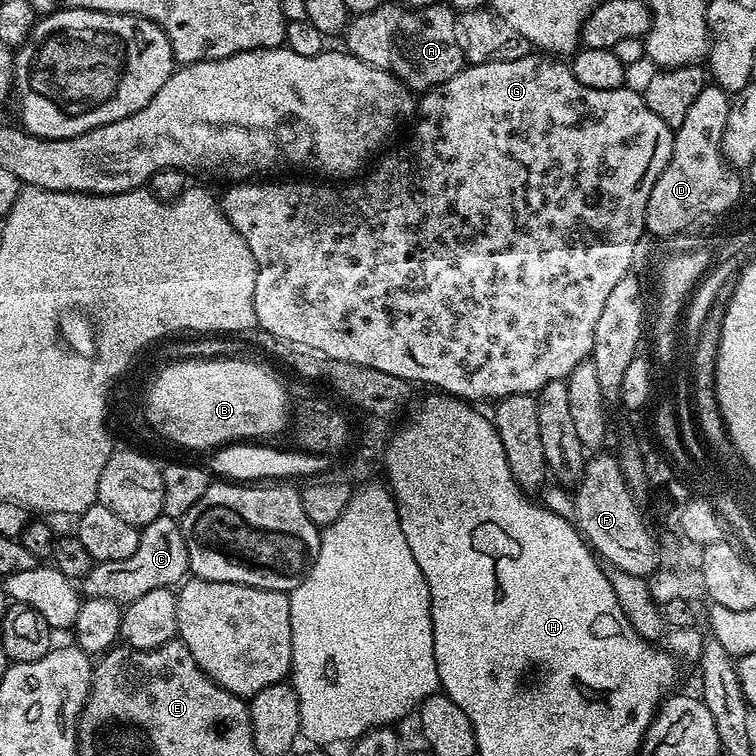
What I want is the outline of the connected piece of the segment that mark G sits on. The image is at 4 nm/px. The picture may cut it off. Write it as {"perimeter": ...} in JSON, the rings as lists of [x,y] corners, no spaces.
{"perimeter":[[[529,54],[529,55],[526,55],[526,56],[523,56],[523,57],[522,57],[522,58],[518,58],[518,59],[517,59],[517,60],[515,60],[515,61],[514,61],[514,62],[482,62],[482,63],[481,63],[481,64],[468,64],[468,65],[467,65],[467,66],[465,66],[465,68],[464,68],[464,69],[463,69],[463,70],[462,70],[462,71],[461,71],[461,72],[459,72],[459,73],[458,73],[458,74],[454,74],[454,78],[450,78],[450,79],[449,79],[449,80],[447,80],[447,81],[446,81],[446,82],[445,82],[445,84],[436,84],[436,85],[434,85],[434,86],[433,86],[433,88],[429,88],[429,89],[428,89],[428,91],[427,91],[427,92],[425,92],[425,93],[423,93],[423,95],[421,95],[421,96],[420,96],[420,97],[419,97],[419,100],[418,100],[418,111],[417,111],[417,112],[416,112],[416,113],[415,113],[415,116],[414,116],[414,121],[415,121],[415,120],[416,120],[416,125],[414,125],[414,126],[413,126],[413,128],[412,128],[412,133],[410,133],[410,134],[409,134],[409,136],[408,136],[408,141],[406,141],[406,142],[405,142],[405,144],[404,144],[404,149],[402,149],[402,150],[401,150],[401,152],[400,152],[400,153],[398,153],[398,154],[397,154],[397,156],[392,156],[392,157],[388,157],[388,156],[384,156],[384,155],[381,155],[381,156],[380,156],[380,157],[379,157],[379,160],[380,160],[380,159],[381,159],[381,160],[380,160],[380,165],[378,165],[378,166],[377,166],[377,168],[376,168],[376,169],[374,169],[374,168],[375,168],[375,167],[373,167],[373,168],[372,168],[372,169],[371,169],[371,170],[368,170],[368,171],[365,171],[365,172],[364,172],[364,173],[363,173],[363,175],[361,175],[361,176],[360,176],[360,177],[359,177],[359,178],[356,178],[356,179],[353,179],[353,180],[352,180],[352,181],[351,181],[351,182],[316,182],[316,183],[320,183],[320,184],[307,184],[307,182],[306,182],[306,181],[304,181],[304,180],[276,180],[276,181],[274,181],[274,182],[273,182],[273,184],[264,184],[264,183],[268,183],[268,182],[236,182],[236,183],[233,183],[233,184],[232,184],[232,185],[231,185],[231,186],[228,186],[228,187],[225,187],[225,188],[228,188],[228,189],[226,189],[226,190],[225,190],[225,192],[224,192],[224,197],[223,197],[223,196],[222,196],[222,195],[221,195],[221,196],[220,196],[220,197],[219,197],[219,200],[218,200],[218,203],[219,203],[219,206],[220,206],[220,208],[221,208],[221,210],[223,210],[223,212],[224,212],[224,216],[225,216],[225,217],[226,217],[226,219],[227,219],[227,220],[228,220],[228,221],[230,221],[230,223],[232,223],[232,225],[233,225],[233,226],[234,226],[234,230],[238,230],[238,234],[242,234],[242,238],[246,238],[246,246],[250,246],[250,254],[254,254],[254,262],[255,262],[255,263],[256,263],[256,281],[255,281],[255,282],[254,282],[254,314],[255,314],[255,315],[256,315],[256,323],[257,323],[257,325],[258,325],[258,328],[259,328],[259,329],[260,329],[260,330],[262,330],[262,331],[269,331],[269,332],[270,332],[270,334],[274,334],[274,335],[275,335],[275,337],[279,337],[279,338],[286,338],[286,339],[290,339],[290,340],[291,340],[291,341],[293,341],[293,342],[302,342],[302,343],[303,343],[303,345],[307,345],[307,346],[310,346],[310,347],[312,347],[312,348],[313,348],[313,349],[314,349],[314,350],[315,350],[315,351],[316,351],[316,353],[320,353],[320,354],[321,354],[321,355],[322,355],[322,356],[328,356],[328,357],[329,357],[329,358],[330,358],[330,359],[340,359],[340,360],[345,360],[345,361],[346,361],[346,362],[354,362],[354,363],[355,363],[355,364],[361,364],[361,365],[362,365],[362,366],[370,366],[370,367],[371,367],[371,368],[373,368],[373,369],[374,369],[374,370],[382,370],[382,371],[383,371],[383,372],[385,372],[385,373],[386,373],[386,374],[394,374],[394,375],[395,375],[395,376],[397,376],[397,377],[398,377],[398,378],[402,378],[402,379],[403,379],[403,380],[407,380],[407,381],[409,381],[409,382],[415,382],[415,383],[416,383],[416,384],[417,384],[417,385],[419,385],[419,384],[418,384],[418,383],[420,383],[420,384],[429,384],[429,386],[430,386],[430,387],[432,387],[432,388],[429,388],[429,389],[432,389],[432,390],[439,390],[439,391],[440,391],[440,392],[441,392],[441,393],[444,393],[444,394],[447,394],[447,395],[449,395],[449,396],[455,396],[455,397],[457,397],[457,398],[459,398],[459,399],[461,399],[461,400],[466,400],[466,401],[469,401],[469,402],[480,402],[480,401],[476,401],[476,400],[489,400],[489,402],[495,402],[495,401],[498,401],[498,400],[501,400],[501,399],[502,399],[502,397],[504,397],[504,396],[513,396],[513,395],[514,395],[514,394],[535,394],[535,393],[537,393],[537,392],[540,392],[540,391],[541,391],[541,390],[542,390],[542,386],[546,386],[546,382],[554,382],[554,381],[555,381],[555,380],[567,380],[567,379],[568,379],[568,376],[569,376],[569,374],[570,374],[570,373],[571,373],[571,372],[572,372],[572,371],[573,371],[573,370],[574,370],[574,366],[578,366],[578,365],[579,365],[579,364],[581,364],[581,363],[582,363],[582,361],[584,361],[584,360],[586,360],[586,359],[589,359],[589,357],[591,357],[591,355],[592,355],[592,347],[593,347],[593,346],[594,346],[594,326],[598,326],[598,317],[600,317],[600,316],[601,316],[601,315],[602,315],[602,306],[606,306],[606,297],[607,297],[607,296],[608,296],[608,295],[610,295],[610,290],[614,290],[614,286],[618,286],[618,282],[622,282],[622,278],[623,278],[623,277],[624,277],[624,276],[626,276],[626,275],[629,275],[629,273],[631,273],[631,272],[632,272],[632,271],[633,271],[633,268],[632,268],[632,263],[634,263],[634,262],[635,262],[635,260],[636,260],[636,243],[638,243],[638,242],[639,242],[639,240],[640,240],[640,235],[642,235],[642,234],[643,234],[643,235],[645,235],[645,232],[646,232],[646,229],[645,229],[645,227],[644,227],[644,219],[645,219],[645,218],[646,218],[646,202],[650,202],[650,190],[654,190],[654,182],[658,182],[658,174],[662,174],[662,170],[666,170],[666,162],[670,162],[670,158],[671,158],[671,157],[672,157],[672,138],[673,138],[673,135],[674,135],[674,129],[673,129],[673,128],[671,128],[671,127],[670,127],[670,126],[666,126],[666,122],[662,122],[662,118],[658,118],[658,114],[654,114],[654,110],[650,110],[650,106],[646,106],[646,102],[645,102],[645,101],[644,101],[644,97],[643,97],[643,95],[641,95],[641,93],[640,93],[640,92],[639,92],[639,91],[637,91],[637,89],[636,89],[636,92],[635,92],[635,90],[634,90],[634,89],[632,89],[632,88],[631,88],[631,86],[625,86],[625,87],[622,87],[622,88],[615,88],[615,89],[614,89],[614,90],[593,90],[593,89],[592,89],[592,87],[590,87],[590,86],[582,86],[582,82],[578,82],[578,78],[574,78],[574,74],[573,74],[573,73],[572,73],[572,70],[571,70],[571,67],[569,67],[569,65],[568,65],[568,64],[567,64],[567,63],[564,63],[564,64],[559,64],[559,62],[558,62],[558,61],[556,61],[556,60],[559,60],[559,59],[556,59],[556,58],[553,58],[553,57],[552,57],[552,56],[551,56],[551,55],[548,55],[548,54]]]}

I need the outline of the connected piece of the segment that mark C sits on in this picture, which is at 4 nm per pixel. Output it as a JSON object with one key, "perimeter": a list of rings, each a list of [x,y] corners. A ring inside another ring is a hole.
{"perimeter":[[[161,514],[140,528],[138,550],[134,550],[130,558],[93,563],[90,574],[86,574],[82,581],[82,592],[87,598],[107,598],[115,604],[127,606],[150,590],[179,585],[189,572],[188,547],[179,523],[173,517]]]}

